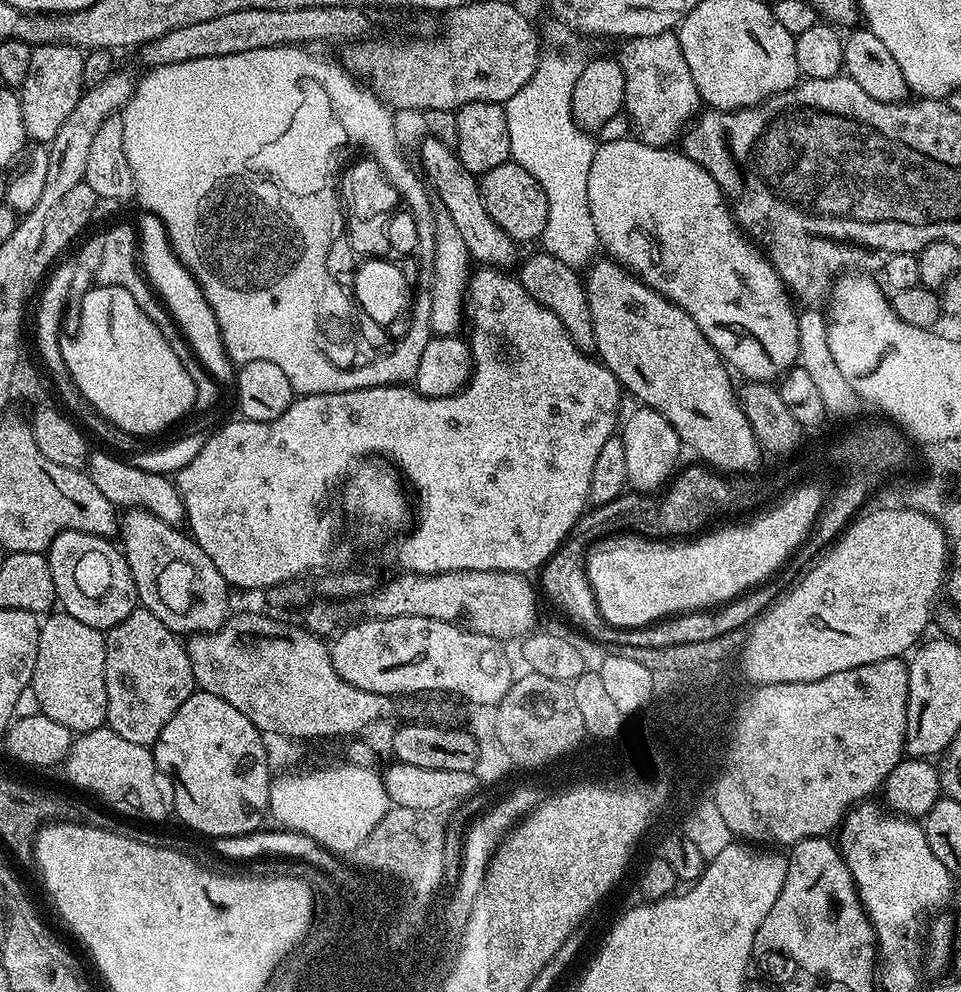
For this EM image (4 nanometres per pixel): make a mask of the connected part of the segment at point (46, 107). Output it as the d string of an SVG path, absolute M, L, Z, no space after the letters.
M38 44L30 54L30 68L26 78L18 86L22 122L26 126L28 140L40 146L51 144L62 122L70 118L70 110L78 106L86 91L84 83L85 53L72 44Z

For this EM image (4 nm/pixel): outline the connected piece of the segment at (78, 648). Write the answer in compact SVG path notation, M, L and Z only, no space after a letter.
M56 610L43 621L38 638L38 662L34 662L34 674L30 685L31 695L36 695L35 706L46 718L52 718L54 722L69 729L73 734L83 734L95 728L105 727L108 718L108 707L106 706L106 650L104 649L105 633L94 626L86 626L86 622L78 622L70 613L63 610Z

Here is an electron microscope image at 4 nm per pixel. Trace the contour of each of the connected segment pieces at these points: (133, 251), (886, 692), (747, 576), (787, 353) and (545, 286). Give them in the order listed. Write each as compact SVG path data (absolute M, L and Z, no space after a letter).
M131 223L116 224L109 232L103 233L103 238L102 258L99 259L98 266L95 268L95 283L102 286L122 286L122 290L130 290L134 302L138 302L138 306L142 306L142 314L146 314L146 318L150 318L150 322L154 322L158 326L158 330L162 330L162 338L166 338L166 342L170 342L170 350L174 350L174 354L178 354L178 362L182 362L182 366L186 366L186 374L192 376L196 391L196 408L200 410L215 409L216 399L220 396L219 390L216 389L219 388L217 381L205 372L203 364L197 360L196 353L188 345L188 340L180 333L176 321L164 307L164 301L152 291L151 284L145 280L138 263L138 237L135 227Z
M899 656L894 658L886 658L882 662L870 662L866 666L854 666L854 670L838 670L838 674L830 674L826 678L818 678L814 682L790 682L789 684L761 684L755 689L756 693L752 692L751 695L743 701L742 707L739 709L738 715L735 717L736 733L732 736L732 749L728 752L728 765L724 768L724 773L716 780L716 795L714 801L718 806L720 815L723 817L729 830L731 830L733 837L742 839L743 841L764 846L775 846L778 848L790 848L800 840L808 840L812 836L829 835L828 831L835 829L837 825L843 821L844 817L848 815L849 811L856 807L857 804L867 801L868 796L872 791L879 789L884 784L887 776L894 770L897 763L905 755L904 739L906 738L906 730L908 729L908 665Z
M812 482L793 487L793 492L781 504L758 513L753 520L748 520L745 524L728 524L725 528L713 527L703 534L683 539L648 539L635 534L620 534L624 536L608 536L605 540L596 540L587 551L584 569L601 617L613 628L641 628L679 613L723 605L749 589L771 581L771 576L784 563L789 563L790 557L804 543L815 526L821 510L822 494L820 496L819 490L810 483Z
M638 138L632 140L608 140L597 143L594 162L590 162L590 178L588 179L588 201L590 202L590 214L594 218L594 230L596 238L601 249L604 248L609 257L615 260L624 268L627 268L637 280L641 280L646 286L650 286L658 294L662 294L670 302L674 302L702 330L702 334L714 346L714 350L720 355L729 369L741 372L748 382L776 382L785 374L797 367L800 359L798 350L798 322L796 321L797 309L792 309L794 305L793 297L787 288L784 287L782 278L774 270L774 266L768 261L767 255L761 252L759 247L753 245L752 241L740 231L739 224L736 223L729 205L726 203L726 197L723 190L714 182L712 175L708 173L701 164L694 162L683 151L675 147L665 146L655 148L649 144L643 144Z
M537 250L524 265L519 265L518 279L522 287L550 314L558 317L558 322L566 326L570 338L575 342L582 352L591 353L595 349L594 322L590 318L590 302L588 291L584 289L584 280L577 269L566 266L566 262L558 262L550 253Z

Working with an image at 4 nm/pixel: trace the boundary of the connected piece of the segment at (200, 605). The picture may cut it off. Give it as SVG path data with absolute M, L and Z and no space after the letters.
M129 508L118 520L118 544L130 566L130 574L134 574L139 603L170 631L177 634L217 632L228 619L230 586L222 578L222 574L218 574L218 566L214 566L214 562L206 558L206 550L202 550L202 546L198 546L187 531L181 530L175 524L162 522L162 518L141 508Z

